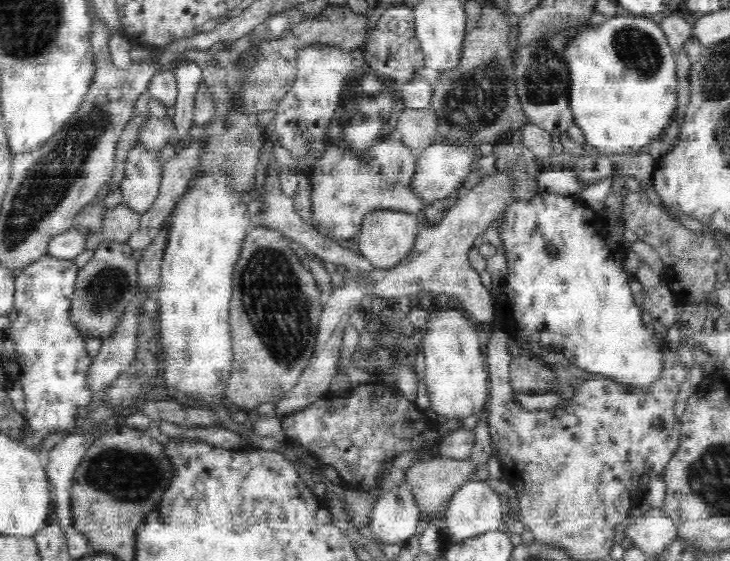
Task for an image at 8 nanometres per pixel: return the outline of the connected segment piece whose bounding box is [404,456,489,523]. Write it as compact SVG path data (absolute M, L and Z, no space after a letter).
M437 456L424 461L413 462L412 466L406 470L404 484L413 490L419 507L430 515L432 518L431 522L437 523L438 521L441 523L442 516L444 516L446 510L446 503L450 500L452 494L466 482L466 476L474 472L484 474L487 469L489 469L488 462L481 465L478 469L478 464L472 459L456 460Z

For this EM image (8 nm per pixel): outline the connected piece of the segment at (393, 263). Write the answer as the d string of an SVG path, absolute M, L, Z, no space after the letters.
M376 211L364 218L362 230L359 232L358 250L365 256L375 269L390 270L395 268L412 250L417 234L423 229L424 219L405 212Z

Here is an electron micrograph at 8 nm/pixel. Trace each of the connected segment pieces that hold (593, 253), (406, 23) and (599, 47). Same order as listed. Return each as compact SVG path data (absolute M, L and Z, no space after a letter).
M536 193L530 200L515 200L506 208L504 222L501 225L500 237L505 246L505 255L508 262L508 275L496 294L497 316L501 319L500 324L506 326L505 332L515 338L526 341L542 342L546 347L555 345L563 351L565 358L576 367L582 368L592 376L606 377L624 387L626 391L649 391L649 388L656 384L663 375L667 364L666 349L670 344L664 342L661 334L652 329L651 324L642 321L642 310L636 305L632 290L628 285L629 277L626 276L625 258L629 245L616 242L610 236L610 227L602 218L602 214L592 211L584 203L576 202L576 198L568 198L568 195L549 193Z
M392 4L387 8L377 20L362 49L367 55L367 66L378 70L381 76L394 84L407 83L420 75L429 75L415 35L415 10L408 5Z
M636 15L608 17L595 29L572 39L565 55L571 70L569 106L573 110L573 122L586 134L586 144L596 147L602 155L624 158L645 154L650 144L664 138L676 114L678 74L675 49L660 23Z

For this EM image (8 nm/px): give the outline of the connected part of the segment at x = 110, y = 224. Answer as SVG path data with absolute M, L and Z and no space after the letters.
M120 204L103 214L100 232L105 240L124 242L138 230L141 216L142 214L127 205Z

